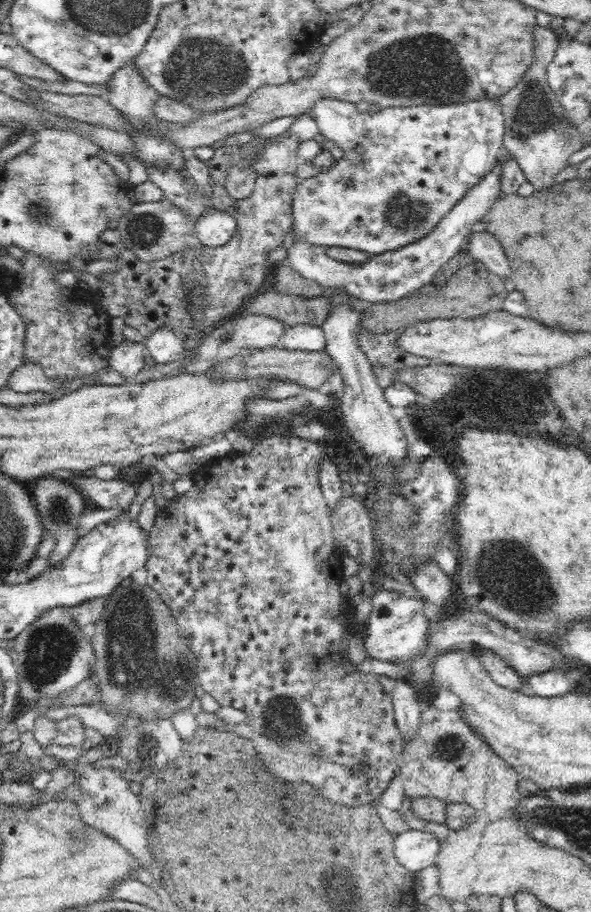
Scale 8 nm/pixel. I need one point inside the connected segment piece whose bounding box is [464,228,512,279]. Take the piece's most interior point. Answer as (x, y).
(483, 246)

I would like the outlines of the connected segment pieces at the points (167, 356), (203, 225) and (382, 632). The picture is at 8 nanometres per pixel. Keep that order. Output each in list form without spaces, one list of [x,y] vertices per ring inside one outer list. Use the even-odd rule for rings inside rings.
[[[160,326],[158,330],[152,330],[145,346],[156,363],[166,364],[184,351],[184,339],[173,333],[169,326]]]
[[[210,210],[194,220],[194,231],[204,247],[220,247],[236,234],[236,220],[228,212]]]
[[[377,587],[365,638],[367,656],[398,664],[416,661],[429,646],[430,621],[425,614],[426,604],[420,597],[410,597],[396,590]]]

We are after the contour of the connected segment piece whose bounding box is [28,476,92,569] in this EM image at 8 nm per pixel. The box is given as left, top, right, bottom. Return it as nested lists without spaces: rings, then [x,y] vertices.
[[[38,478],[38,480],[30,480],[32,482],[32,499],[37,508],[43,526],[43,537],[53,538],[55,542],[54,550],[49,554],[46,569],[58,566],[66,556],[72,552],[75,542],[78,538],[78,526],[80,526],[80,518],[92,508],[88,498],[82,495],[82,491],[69,480],[62,478]]]

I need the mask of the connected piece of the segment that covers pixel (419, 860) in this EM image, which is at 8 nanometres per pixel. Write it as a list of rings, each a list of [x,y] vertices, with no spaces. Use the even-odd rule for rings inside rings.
[[[408,829],[394,837],[394,856],[410,872],[435,864],[442,842],[431,830]]]

